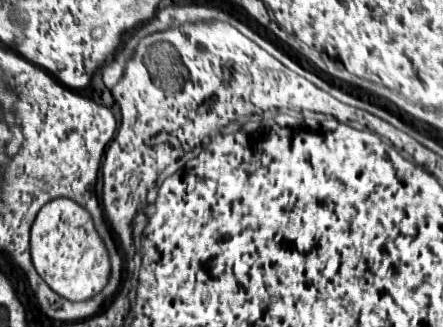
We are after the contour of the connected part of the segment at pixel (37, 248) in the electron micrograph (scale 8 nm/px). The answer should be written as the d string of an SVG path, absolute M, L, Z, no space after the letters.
M66 197L46 203L36 215L30 233L30 253L38 275L50 289L70 301L84 301L86 297L96 295L110 275L110 261L90 213Z

